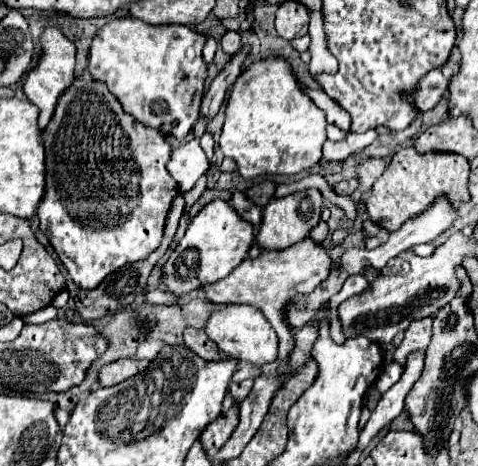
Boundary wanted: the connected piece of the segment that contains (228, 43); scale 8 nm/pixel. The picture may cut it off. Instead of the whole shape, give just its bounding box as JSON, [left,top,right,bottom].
[221,30,241,54]

